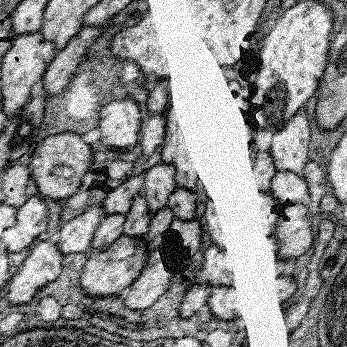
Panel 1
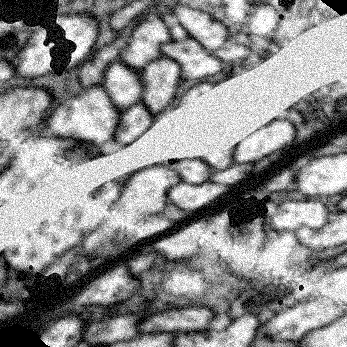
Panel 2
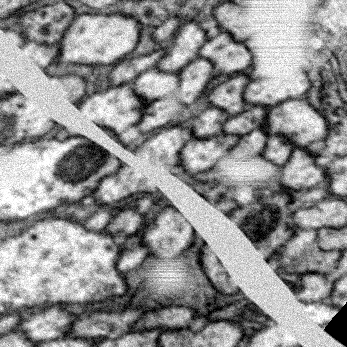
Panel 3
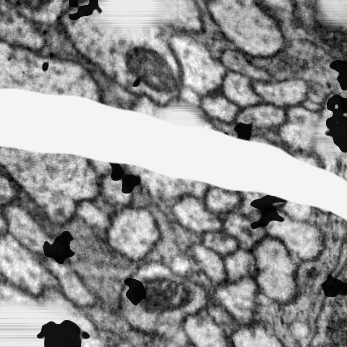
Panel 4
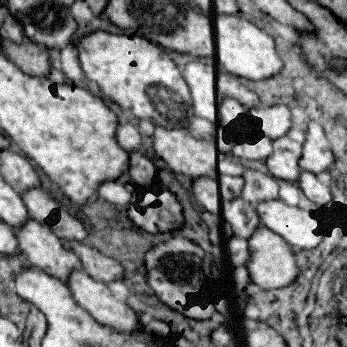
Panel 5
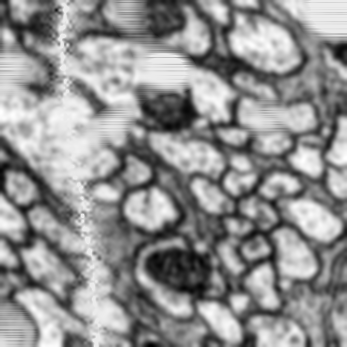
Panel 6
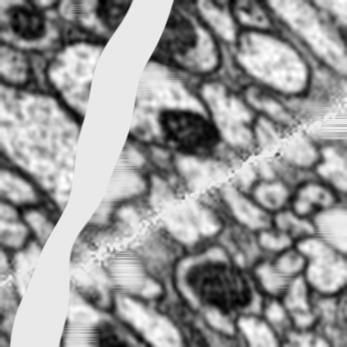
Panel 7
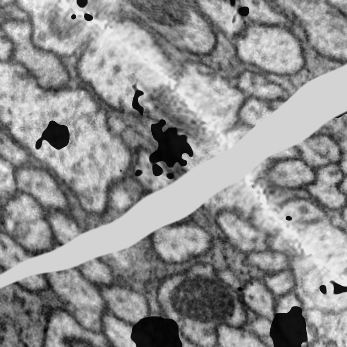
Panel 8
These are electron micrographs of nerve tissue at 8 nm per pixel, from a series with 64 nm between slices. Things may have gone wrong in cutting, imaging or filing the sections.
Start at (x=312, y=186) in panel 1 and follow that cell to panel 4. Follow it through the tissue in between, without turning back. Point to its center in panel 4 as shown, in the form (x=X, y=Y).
(x=234, y=61)

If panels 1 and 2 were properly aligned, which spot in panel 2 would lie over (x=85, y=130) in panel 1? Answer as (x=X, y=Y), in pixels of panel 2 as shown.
(x=205, y=257)

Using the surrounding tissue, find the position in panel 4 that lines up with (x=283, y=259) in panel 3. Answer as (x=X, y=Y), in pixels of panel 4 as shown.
(x=143, y=335)

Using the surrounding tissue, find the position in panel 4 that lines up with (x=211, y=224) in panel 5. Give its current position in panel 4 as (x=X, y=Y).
(x=194, y=249)

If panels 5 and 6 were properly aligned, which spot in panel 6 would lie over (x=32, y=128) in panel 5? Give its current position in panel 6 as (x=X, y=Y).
(x=27, y=135)

